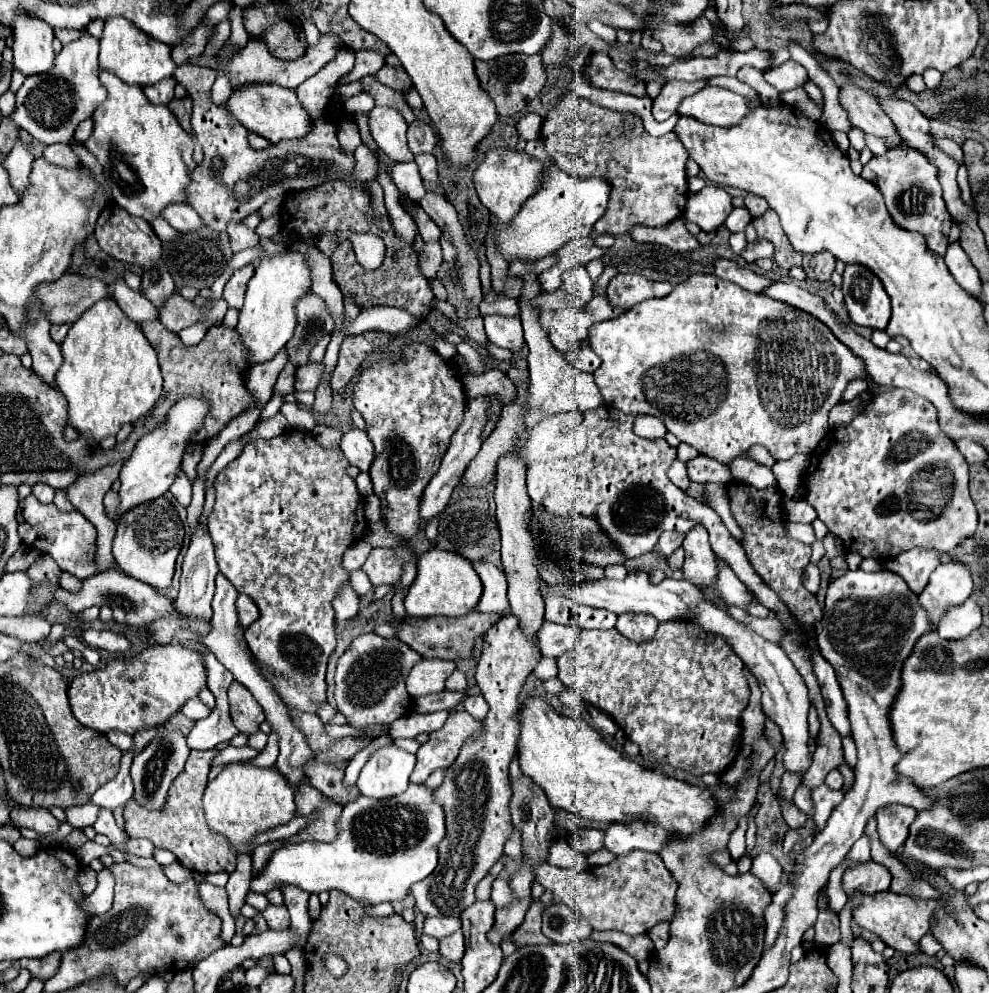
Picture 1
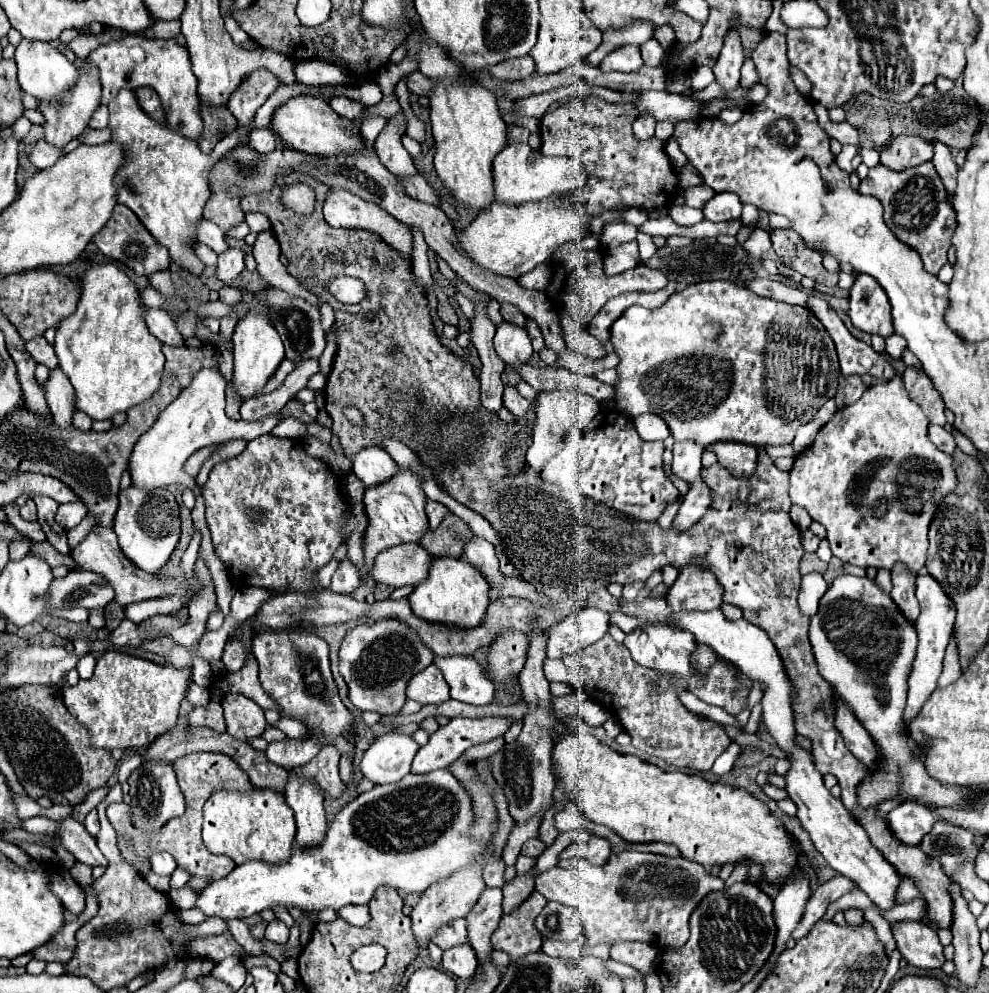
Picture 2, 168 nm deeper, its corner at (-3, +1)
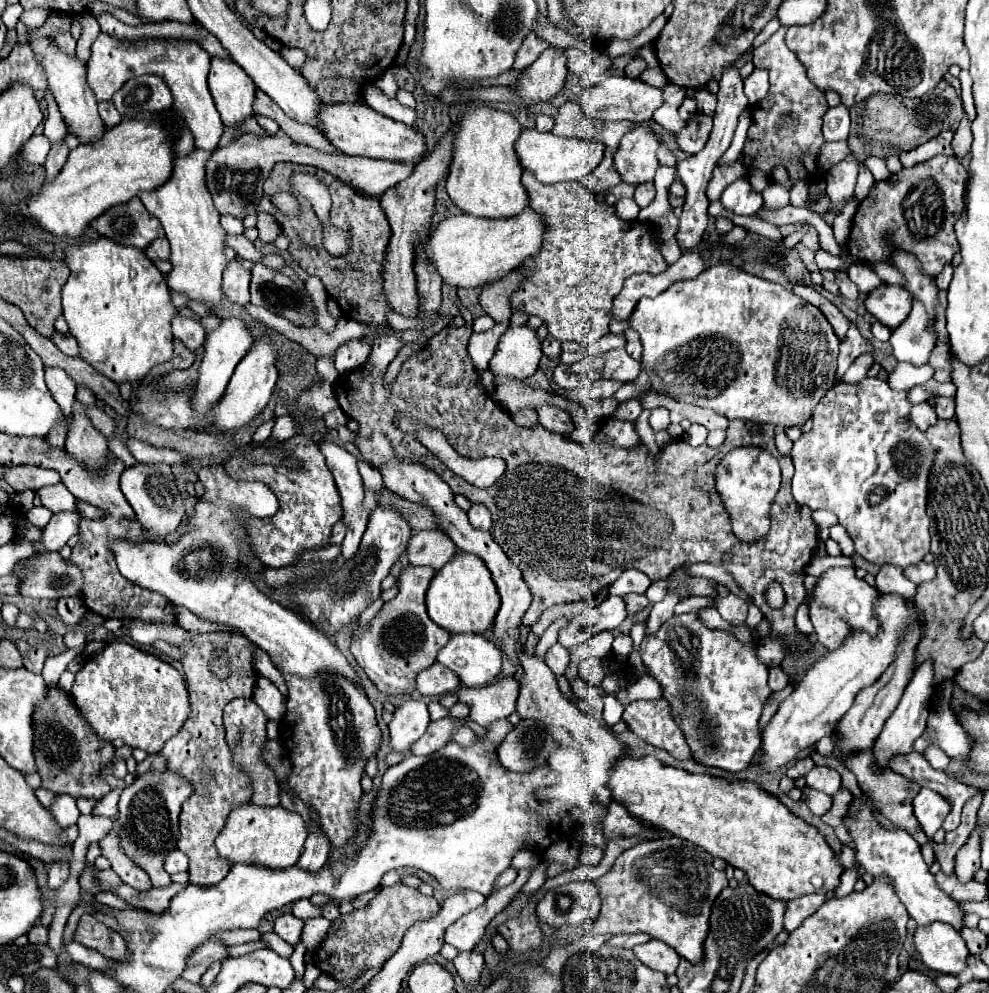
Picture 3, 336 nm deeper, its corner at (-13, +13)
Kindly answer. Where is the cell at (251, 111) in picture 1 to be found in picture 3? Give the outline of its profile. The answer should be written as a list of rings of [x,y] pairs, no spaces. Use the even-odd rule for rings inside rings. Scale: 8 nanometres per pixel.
[[[322,103],[316,113],[316,127],[338,151],[346,155],[418,163],[424,153],[424,139],[416,129],[376,113],[370,105],[364,103]]]

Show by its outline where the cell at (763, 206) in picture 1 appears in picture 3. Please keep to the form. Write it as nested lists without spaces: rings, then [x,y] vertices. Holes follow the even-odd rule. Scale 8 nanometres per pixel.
[[[822,247],[816,251],[816,263],[818,263],[820,269],[842,269],[842,267],[844,267],[842,259],[830,255],[830,253],[824,251]]]

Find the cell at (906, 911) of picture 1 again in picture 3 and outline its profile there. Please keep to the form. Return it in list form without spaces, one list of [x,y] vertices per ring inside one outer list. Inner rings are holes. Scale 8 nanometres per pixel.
[[[934,921],[918,927],[914,933],[914,945],[922,963],[934,971],[960,975],[966,969],[966,957],[970,953],[960,933],[948,923]]]

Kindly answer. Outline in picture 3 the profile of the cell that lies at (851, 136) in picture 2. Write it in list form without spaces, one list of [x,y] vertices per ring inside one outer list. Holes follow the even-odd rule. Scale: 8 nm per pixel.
[[[844,105],[830,107],[824,115],[824,139],[826,141],[840,141],[846,139],[850,133],[850,115]]]

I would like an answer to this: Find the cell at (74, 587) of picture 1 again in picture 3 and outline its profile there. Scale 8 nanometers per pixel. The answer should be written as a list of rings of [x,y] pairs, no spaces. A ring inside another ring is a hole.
[[[64,483],[38,489],[38,495],[42,499],[42,505],[52,513],[64,513],[76,509],[76,497],[66,489]]]

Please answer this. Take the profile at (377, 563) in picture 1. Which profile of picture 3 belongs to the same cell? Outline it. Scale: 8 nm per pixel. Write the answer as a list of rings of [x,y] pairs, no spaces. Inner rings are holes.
[[[420,531],[410,537],[408,549],[406,549],[406,557],[410,565],[414,567],[426,565],[426,567],[432,567],[434,571],[442,569],[454,553],[456,553],[456,547],[452,539],[442,531]]]

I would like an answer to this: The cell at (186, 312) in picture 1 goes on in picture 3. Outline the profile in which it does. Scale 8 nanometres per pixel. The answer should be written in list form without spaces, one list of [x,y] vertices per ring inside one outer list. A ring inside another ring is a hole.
[[[164,237],[164,239],[156,239],[156,241],[150,245],[150,249],[146,251],[146,255],[148,255],[148,259],[152,259],[152,261],[156,261],[156,259],[168,261],[168,259],[170,259],[168,239],[166,239],[166,237]]]

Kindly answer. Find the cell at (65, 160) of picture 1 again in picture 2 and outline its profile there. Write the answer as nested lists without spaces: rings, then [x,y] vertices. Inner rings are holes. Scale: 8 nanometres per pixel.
[[[40,139],[40,141],[32,147],[32,151],[30,151],[30,155],[28,155],[30,163],[32,163],[38,171],[42,171],[42,169],[46,169],[46,167],[52,167],[60,157],[62,157],[62,151],[58,151],[56,147],[48,145],[44,139]]]

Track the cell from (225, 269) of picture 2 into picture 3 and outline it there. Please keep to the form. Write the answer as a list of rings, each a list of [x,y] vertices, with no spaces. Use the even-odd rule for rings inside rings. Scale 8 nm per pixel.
[[[234,259],[228,263],[228,267],[224,269],[224,277],[222,277],[222,291],[224,295],[238,303],[238,305],[246,305],[250,301],[250,271],[244,269],[242,259]]]

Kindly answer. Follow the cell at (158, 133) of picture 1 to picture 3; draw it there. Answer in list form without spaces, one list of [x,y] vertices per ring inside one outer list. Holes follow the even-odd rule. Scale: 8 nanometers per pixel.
[[[194,149],[186,157],[176,157],[172,177],[158,189],[142,191],[138,197],[142,199],[144,207],[162,223],[170,241],[170,263],[174,269],[168,275],[168,287],[184,293],[188,299],[202,301],[210,307],[212,313],[216,313],[216,307],[224,297],[220,281],[228,261],[222,253],[226,247],[226,231],[220,227],[220,213],[216,211],[212,195],[206,189],[206,163],[210,161],[208,157],[212,157],[212,151],[206,149]]]

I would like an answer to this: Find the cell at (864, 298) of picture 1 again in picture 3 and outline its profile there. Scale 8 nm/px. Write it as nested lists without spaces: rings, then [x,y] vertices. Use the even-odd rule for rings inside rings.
[[[880,285],[868,293],[866,311],[890,329],[896,329],[912,309],[912,297],[900,285]]]

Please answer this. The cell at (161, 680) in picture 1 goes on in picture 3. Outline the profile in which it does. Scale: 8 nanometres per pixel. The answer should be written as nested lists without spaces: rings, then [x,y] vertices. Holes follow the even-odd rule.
[[[112,641],[104,647],[104,651],[98,657],[86,659],[82,669],[76,673],[72,697],[76,707],[82,709],[82,715],[88,719],[90,727],[96,731],[100,739],[122,739],[128,747],[144,749],[146,753],[158,753],[164,747],[164,743],[182,727],[182,721],[186,721],[190,713],[184,677],[170,663],[140,651],[126,641]]]

